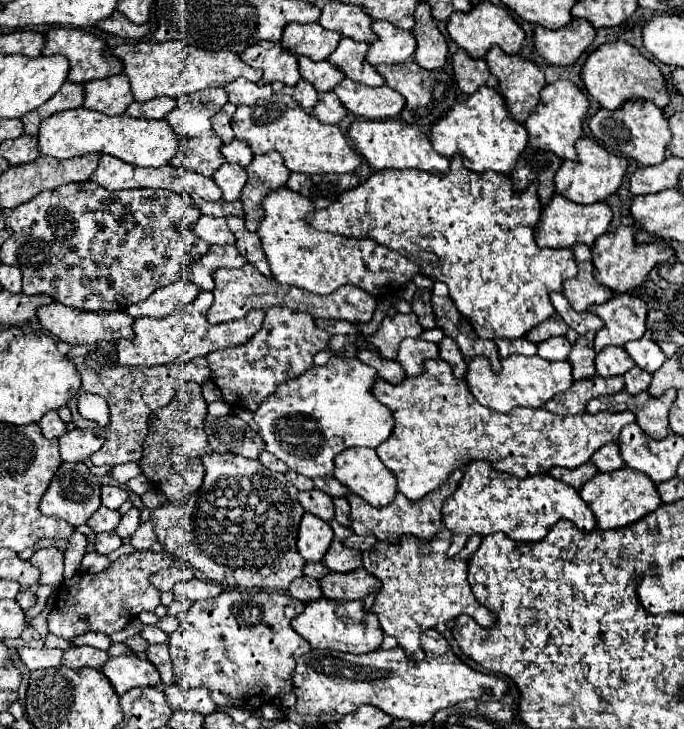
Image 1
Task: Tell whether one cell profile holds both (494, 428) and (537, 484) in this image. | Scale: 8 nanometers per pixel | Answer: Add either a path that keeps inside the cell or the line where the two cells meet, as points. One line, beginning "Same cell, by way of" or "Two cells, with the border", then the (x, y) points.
Two cells, with the border (485, 461), (493, 465), (498, 471), (512, 474), (517, 478), (526, 478), (530, 477), (530, 475), (542, 473), (548, 474)

